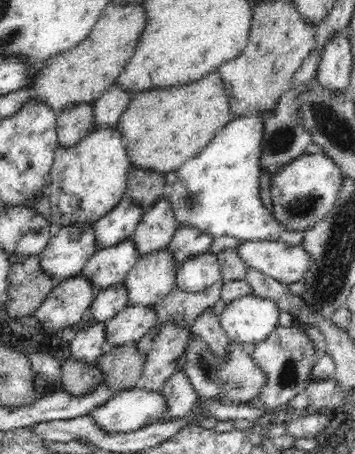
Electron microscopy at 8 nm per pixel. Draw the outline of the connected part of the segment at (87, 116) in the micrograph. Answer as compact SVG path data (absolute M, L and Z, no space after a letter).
M72 104L66 110L58 112L56 131L59 146L76 146L84 136L94 128L93 105Z

